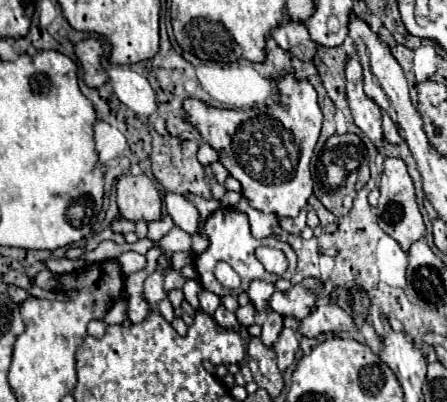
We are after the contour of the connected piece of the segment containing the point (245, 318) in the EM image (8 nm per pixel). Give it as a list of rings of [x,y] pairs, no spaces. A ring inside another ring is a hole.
[[[246,304],[246,306],[240,306],[236,310],[236,318],[238,318],[238,324],[240,326],[252,326],[254,324],[254,306],[252,304]]]

